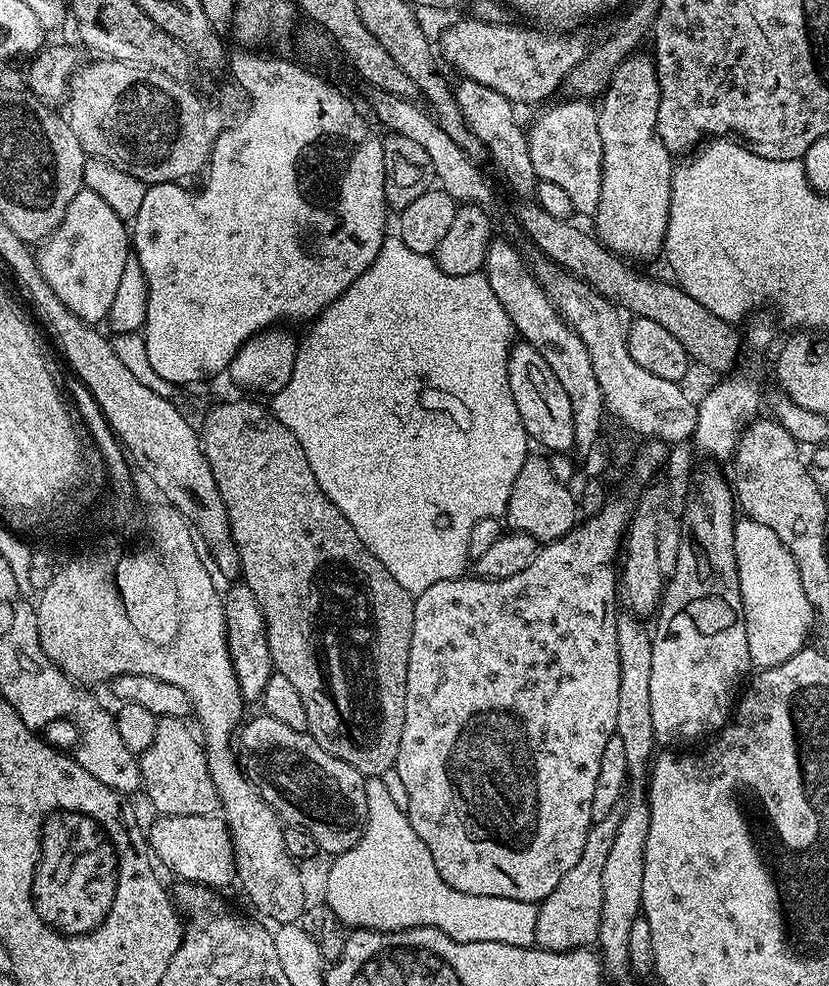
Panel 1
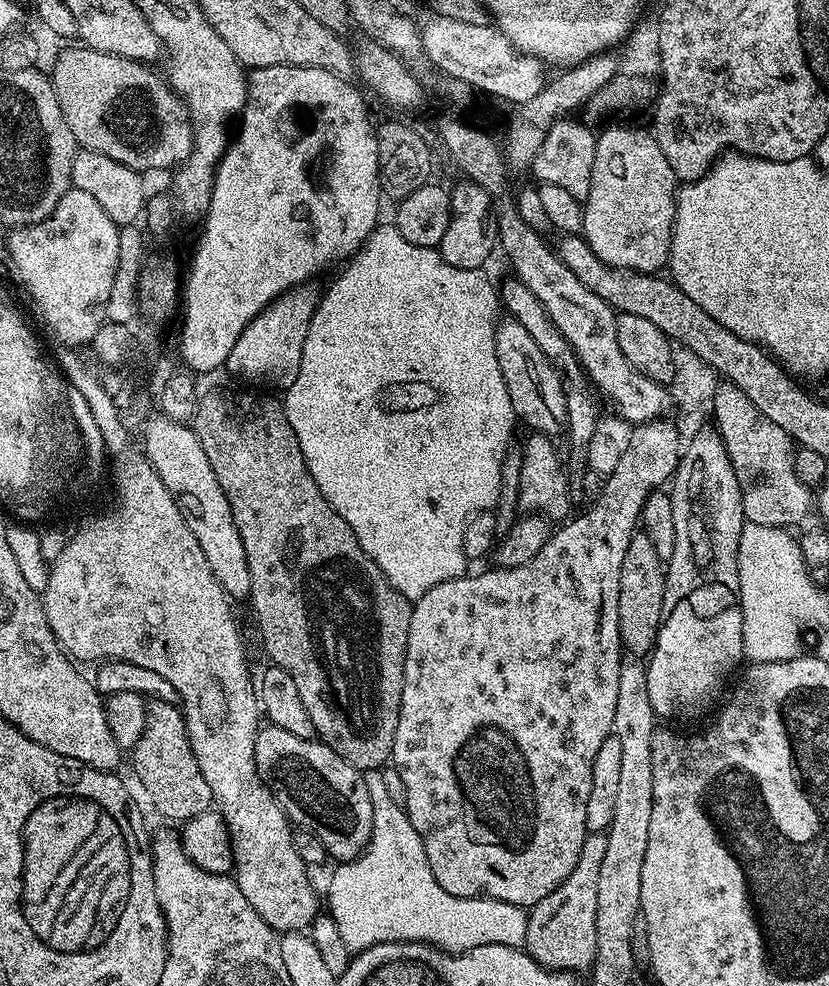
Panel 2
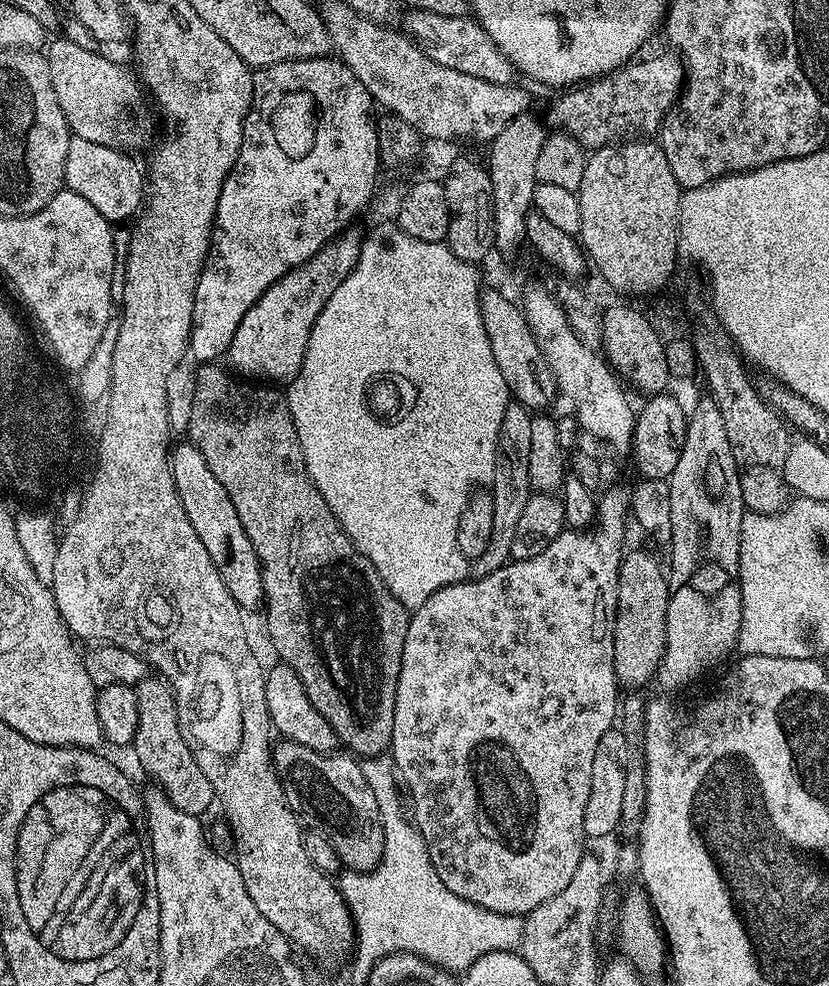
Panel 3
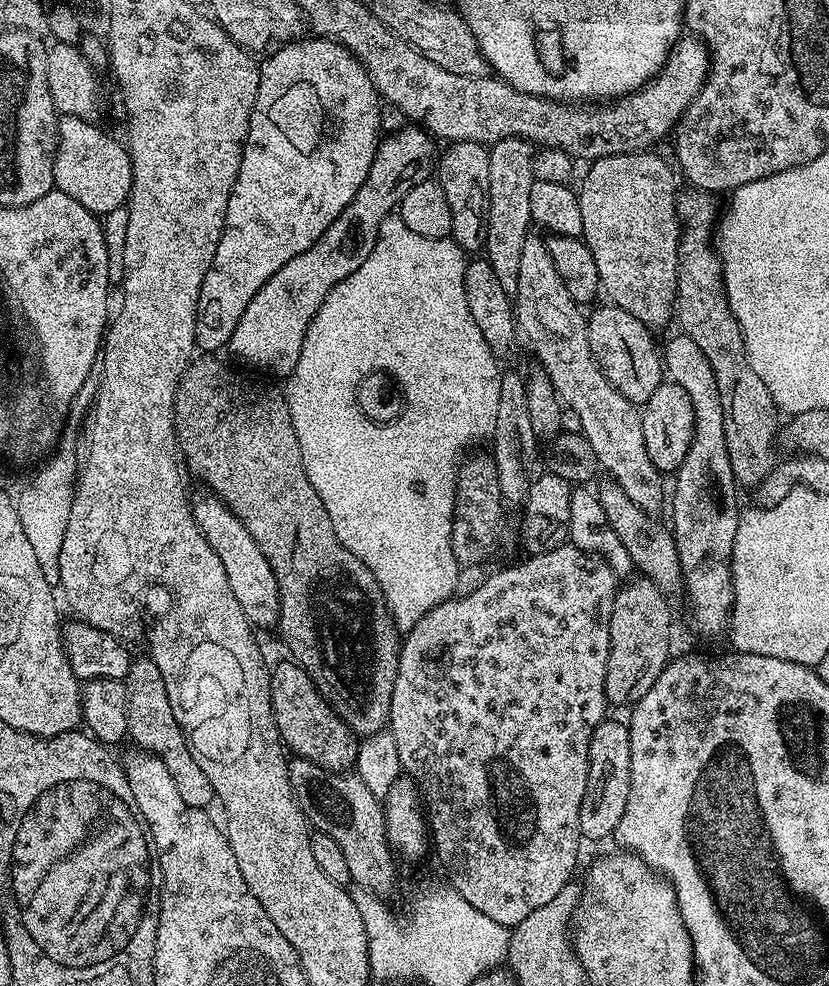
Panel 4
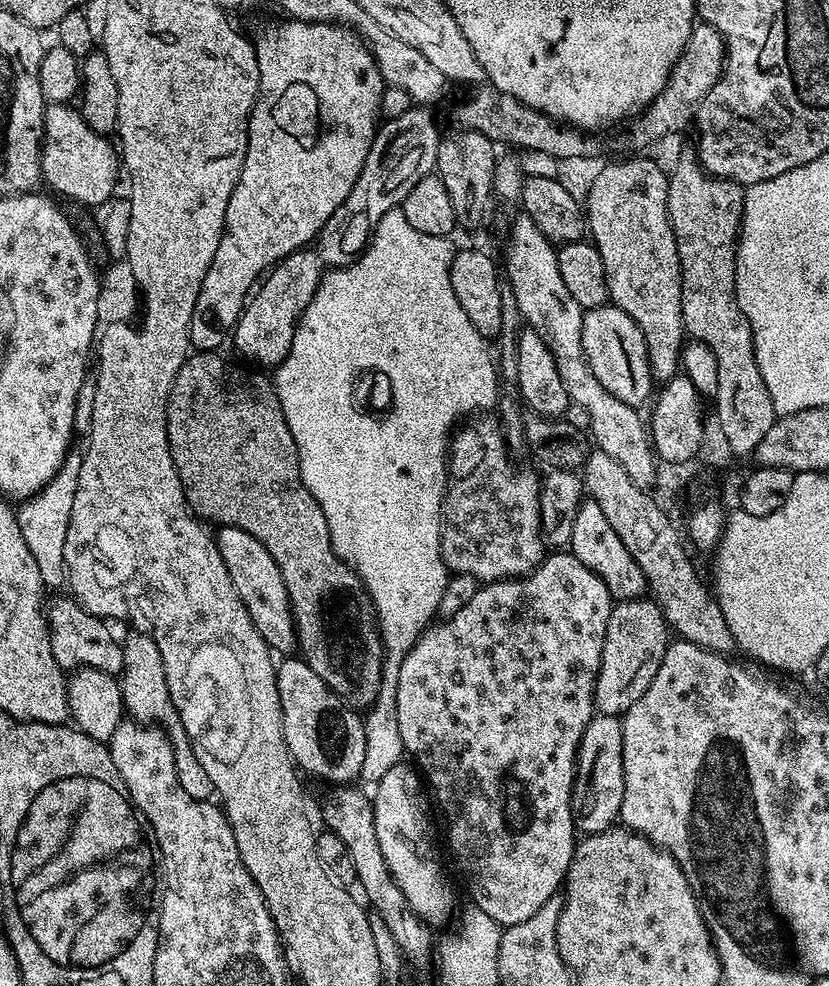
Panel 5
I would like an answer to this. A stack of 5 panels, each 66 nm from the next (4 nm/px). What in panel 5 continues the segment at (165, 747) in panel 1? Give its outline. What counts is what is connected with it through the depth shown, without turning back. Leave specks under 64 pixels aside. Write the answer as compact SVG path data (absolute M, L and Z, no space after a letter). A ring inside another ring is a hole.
M129 631L128 637L123 637L124 671L119 677L120 693L124 699L124 711L137 724L147 725L151 722L161 732L166 733L174 752L174 770L178 772L178 782L186 794L195 800L211 801L214 796L210 778L198 764L194 756L191 742L188 741L186 728L182 726L182 718L170 698L170 690L166 686L166 666L162 666L162 654L158 654L158 646L151 636L144 632Z

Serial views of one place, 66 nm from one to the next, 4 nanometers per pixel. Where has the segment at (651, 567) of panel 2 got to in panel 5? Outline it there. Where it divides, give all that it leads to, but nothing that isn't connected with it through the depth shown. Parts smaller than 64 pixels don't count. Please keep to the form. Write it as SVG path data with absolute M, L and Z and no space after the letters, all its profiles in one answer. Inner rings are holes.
M641 598L613 603L602 642L602 658L594 690L595 711L601 716L623 717L624 712L630 710L630 706L634 706L634 702L638 702L642 694L646 694L650 682L654 682L654 674L658 674L658 666L662 666L662 658L666 654L669 643L670 629L664 619L664 611L660 609L655 599Z

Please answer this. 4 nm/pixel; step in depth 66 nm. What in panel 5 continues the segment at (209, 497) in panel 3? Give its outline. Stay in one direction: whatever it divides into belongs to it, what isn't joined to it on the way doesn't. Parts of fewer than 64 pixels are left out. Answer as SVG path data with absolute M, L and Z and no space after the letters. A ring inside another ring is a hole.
M227 526L221 527L214 539L222 554L222 562L226 562L230 582L234 590L238 590L238 598L242 598L258 634L262 634L273 653L291 653L288 651L297 647L296 619L292 616L292 603L288 597L286 582L282 582L282 570L278 570L278 562L270 558L270 550L266 550L266 546L258 542L258 538L246 534L246 530Z

